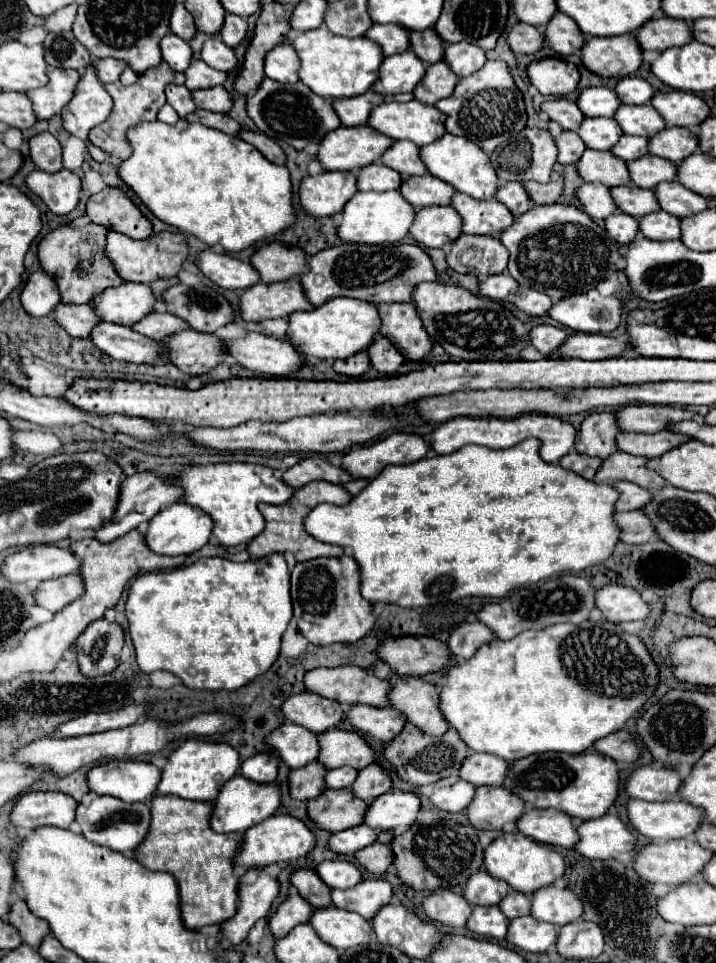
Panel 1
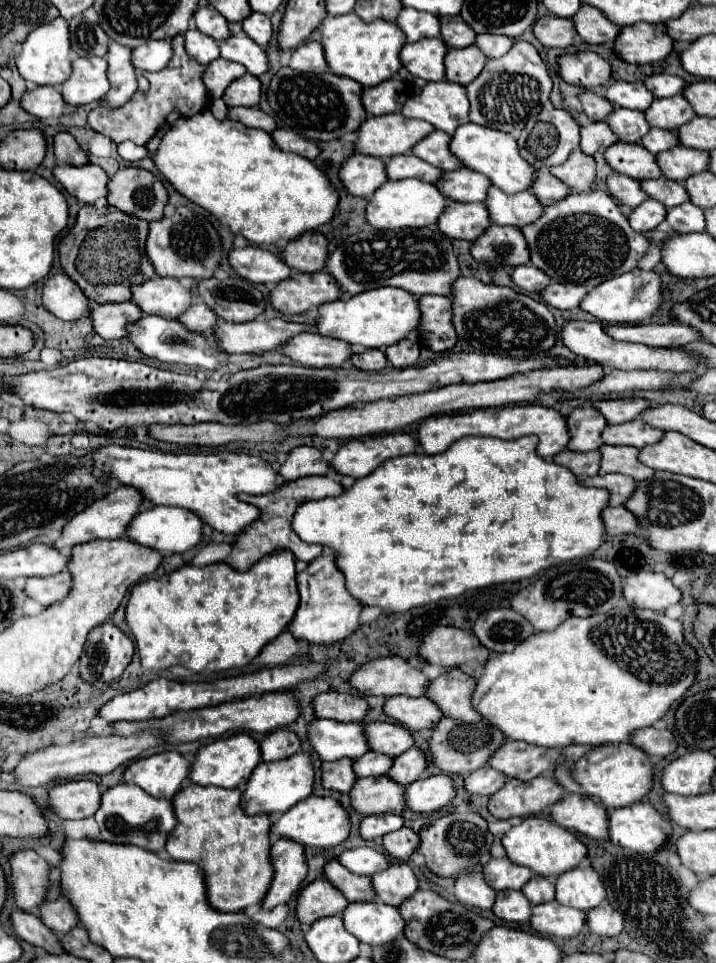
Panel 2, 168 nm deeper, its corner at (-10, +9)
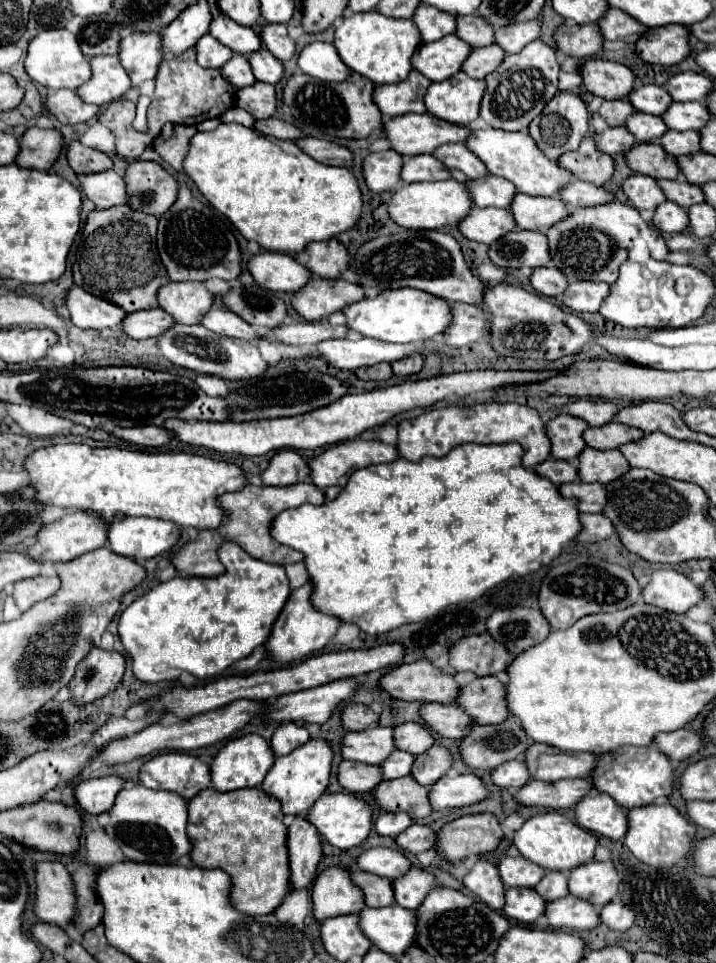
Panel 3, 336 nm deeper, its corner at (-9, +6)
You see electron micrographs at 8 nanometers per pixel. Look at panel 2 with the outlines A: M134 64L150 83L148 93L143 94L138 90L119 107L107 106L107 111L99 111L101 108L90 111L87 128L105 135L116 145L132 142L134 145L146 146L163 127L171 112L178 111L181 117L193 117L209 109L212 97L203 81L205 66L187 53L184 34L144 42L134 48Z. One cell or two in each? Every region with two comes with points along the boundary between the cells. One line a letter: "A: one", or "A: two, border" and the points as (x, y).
A: two, border (173, 37), (173, 53), (168, 63), (160, 70), (143, 69), (140, 72)

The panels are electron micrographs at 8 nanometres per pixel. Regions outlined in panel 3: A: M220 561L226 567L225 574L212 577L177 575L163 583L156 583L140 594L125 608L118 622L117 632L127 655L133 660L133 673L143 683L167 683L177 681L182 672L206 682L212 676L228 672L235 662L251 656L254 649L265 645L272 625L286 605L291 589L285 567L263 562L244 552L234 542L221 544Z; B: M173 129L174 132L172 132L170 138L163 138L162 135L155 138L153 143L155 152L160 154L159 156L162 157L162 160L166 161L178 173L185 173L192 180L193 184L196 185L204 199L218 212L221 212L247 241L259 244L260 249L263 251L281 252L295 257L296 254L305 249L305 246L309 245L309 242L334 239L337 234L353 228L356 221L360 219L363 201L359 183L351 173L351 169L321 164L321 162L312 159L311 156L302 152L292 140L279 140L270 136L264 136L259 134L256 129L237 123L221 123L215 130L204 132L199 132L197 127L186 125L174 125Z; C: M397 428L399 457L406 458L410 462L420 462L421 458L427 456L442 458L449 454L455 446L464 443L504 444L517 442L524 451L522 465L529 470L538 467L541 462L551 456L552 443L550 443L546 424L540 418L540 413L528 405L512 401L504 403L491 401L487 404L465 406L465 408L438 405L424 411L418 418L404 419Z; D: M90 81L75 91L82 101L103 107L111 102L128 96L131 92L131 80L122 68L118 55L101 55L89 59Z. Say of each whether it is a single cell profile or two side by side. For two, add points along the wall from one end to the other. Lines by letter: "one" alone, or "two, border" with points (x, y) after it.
A: one
B: two, border (198, 130), (188, 141), (188, 148), (181, 164), (183, 172)
C: one
D: one

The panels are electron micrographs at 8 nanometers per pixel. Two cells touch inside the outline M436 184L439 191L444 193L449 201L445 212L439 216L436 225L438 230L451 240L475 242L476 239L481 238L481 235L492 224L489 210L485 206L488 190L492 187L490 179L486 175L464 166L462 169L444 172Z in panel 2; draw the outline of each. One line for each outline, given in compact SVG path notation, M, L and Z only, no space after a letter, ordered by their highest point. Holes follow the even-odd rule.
M467 167L451 172L444 172L438 181L439 191L445 194L449 202L484 203L492 183L486 175Z
M449 202L436 225L451 240L475 242L492 224L489 210L484 203Z

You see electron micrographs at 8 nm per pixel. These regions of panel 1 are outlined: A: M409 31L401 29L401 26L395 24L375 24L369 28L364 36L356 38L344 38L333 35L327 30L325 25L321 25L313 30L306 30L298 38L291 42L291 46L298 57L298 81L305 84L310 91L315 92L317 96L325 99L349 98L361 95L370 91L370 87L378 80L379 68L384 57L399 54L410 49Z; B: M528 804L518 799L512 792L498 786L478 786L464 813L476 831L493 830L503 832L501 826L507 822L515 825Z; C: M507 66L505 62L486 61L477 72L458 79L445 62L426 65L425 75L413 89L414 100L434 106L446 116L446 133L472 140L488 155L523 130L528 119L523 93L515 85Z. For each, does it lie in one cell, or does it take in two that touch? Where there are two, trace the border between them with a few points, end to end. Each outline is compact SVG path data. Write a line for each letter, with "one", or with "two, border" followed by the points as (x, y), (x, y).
A: two, border (363, 36), (371, 39), (380, 48), (383, 57)
B: one
C: two, border (458, 79), (452, 91), (447, 96), (439, 99), (434, 105)

